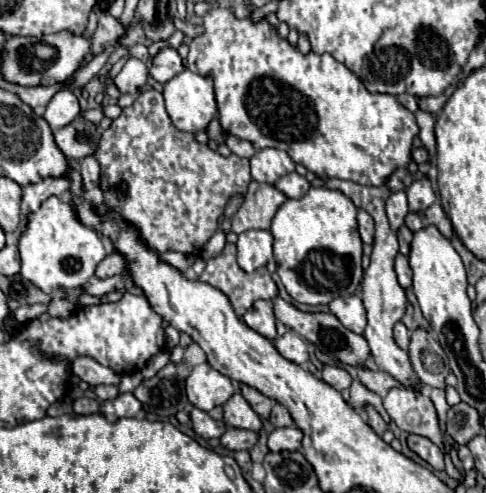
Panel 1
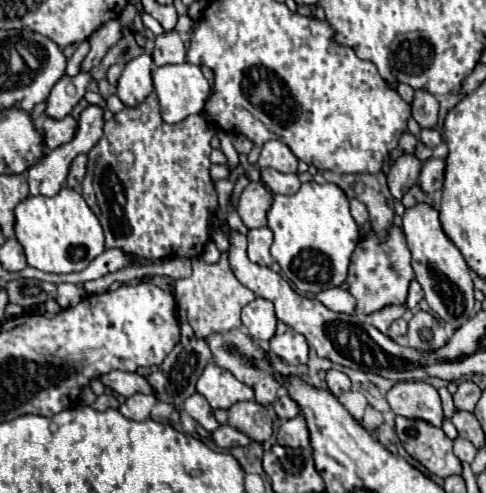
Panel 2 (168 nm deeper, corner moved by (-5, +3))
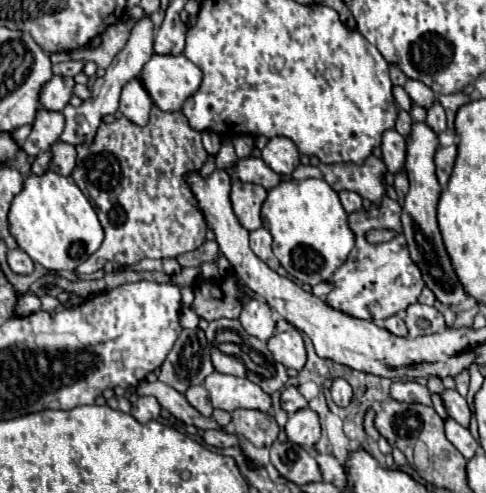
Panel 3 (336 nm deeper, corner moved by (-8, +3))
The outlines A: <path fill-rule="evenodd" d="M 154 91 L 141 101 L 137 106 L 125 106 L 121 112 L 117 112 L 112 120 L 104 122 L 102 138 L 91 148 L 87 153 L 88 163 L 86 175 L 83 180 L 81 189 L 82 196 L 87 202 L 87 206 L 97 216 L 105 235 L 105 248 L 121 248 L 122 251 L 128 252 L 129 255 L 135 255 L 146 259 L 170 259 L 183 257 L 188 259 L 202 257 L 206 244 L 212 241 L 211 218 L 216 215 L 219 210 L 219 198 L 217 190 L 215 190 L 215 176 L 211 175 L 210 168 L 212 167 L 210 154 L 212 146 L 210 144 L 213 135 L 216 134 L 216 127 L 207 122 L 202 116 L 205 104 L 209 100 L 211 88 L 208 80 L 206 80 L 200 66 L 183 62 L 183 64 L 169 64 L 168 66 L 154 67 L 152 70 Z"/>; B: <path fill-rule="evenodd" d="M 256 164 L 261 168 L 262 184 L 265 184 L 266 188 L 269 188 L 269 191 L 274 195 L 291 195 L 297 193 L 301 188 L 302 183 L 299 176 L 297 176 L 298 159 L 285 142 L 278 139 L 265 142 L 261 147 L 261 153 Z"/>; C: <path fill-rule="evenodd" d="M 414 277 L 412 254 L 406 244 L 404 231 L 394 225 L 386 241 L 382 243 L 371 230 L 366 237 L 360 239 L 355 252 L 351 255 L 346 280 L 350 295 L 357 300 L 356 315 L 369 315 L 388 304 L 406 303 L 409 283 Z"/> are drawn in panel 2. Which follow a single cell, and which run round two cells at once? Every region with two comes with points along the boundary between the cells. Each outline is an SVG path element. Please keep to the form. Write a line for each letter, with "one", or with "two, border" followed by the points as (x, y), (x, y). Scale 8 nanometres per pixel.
A: two, border (154, 90), (161, 117), (166, 122), (176, 123), (189, 115), (201, 115)
B: two, border (261, 168), (273, 167), (278, 171), (296, 173)
C: one

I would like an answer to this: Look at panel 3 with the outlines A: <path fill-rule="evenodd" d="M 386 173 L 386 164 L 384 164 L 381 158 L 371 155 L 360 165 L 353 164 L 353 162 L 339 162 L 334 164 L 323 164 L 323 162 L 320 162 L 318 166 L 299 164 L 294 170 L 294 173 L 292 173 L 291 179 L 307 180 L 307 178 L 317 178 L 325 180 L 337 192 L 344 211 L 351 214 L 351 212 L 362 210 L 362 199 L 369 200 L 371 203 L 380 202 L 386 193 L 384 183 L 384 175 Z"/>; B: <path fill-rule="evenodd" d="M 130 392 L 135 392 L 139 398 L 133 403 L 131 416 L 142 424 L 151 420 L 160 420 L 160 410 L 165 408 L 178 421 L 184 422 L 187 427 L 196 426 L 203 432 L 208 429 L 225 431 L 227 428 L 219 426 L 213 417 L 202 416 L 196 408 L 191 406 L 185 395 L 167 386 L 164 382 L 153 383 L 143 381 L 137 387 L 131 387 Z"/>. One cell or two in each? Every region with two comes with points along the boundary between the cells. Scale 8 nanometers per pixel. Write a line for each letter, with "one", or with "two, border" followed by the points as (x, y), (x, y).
A: two, border (337, 192), (341, 190), (355, 191), (363, 198)
B: two, border (139, 396), (144, 394), (153, 395), (161, 408)

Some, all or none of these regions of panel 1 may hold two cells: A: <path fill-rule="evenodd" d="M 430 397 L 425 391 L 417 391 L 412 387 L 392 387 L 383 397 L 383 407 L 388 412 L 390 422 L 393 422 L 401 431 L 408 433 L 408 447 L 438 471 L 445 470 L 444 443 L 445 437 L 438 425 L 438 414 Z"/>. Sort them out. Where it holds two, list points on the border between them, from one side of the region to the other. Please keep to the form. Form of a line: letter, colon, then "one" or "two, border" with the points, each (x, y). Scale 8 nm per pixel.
A: two, border (409, 434), (414, 433), (429, 438), (443, 452)

